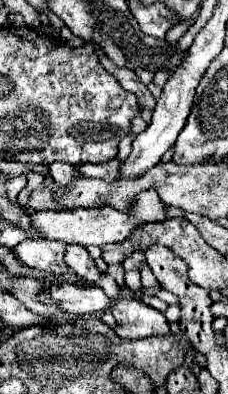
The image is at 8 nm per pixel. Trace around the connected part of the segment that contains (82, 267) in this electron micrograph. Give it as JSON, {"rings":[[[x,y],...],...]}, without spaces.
{"rings":[[[67,245],[67,253],[65,253],[65,263],[85,281],[95,283],[101,279],[101,271],[95,267],[95,261],[91,259],[91,255],[87,253],[85,247],[77,247],[77,245]]]}

